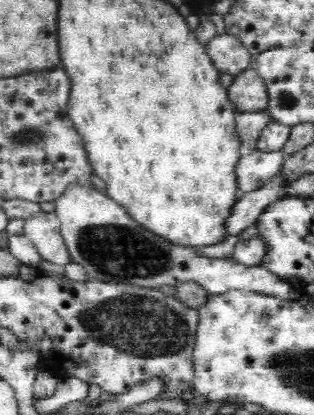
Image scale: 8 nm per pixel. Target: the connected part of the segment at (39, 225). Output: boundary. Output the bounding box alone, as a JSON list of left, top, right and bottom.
[23,209,71,266]

